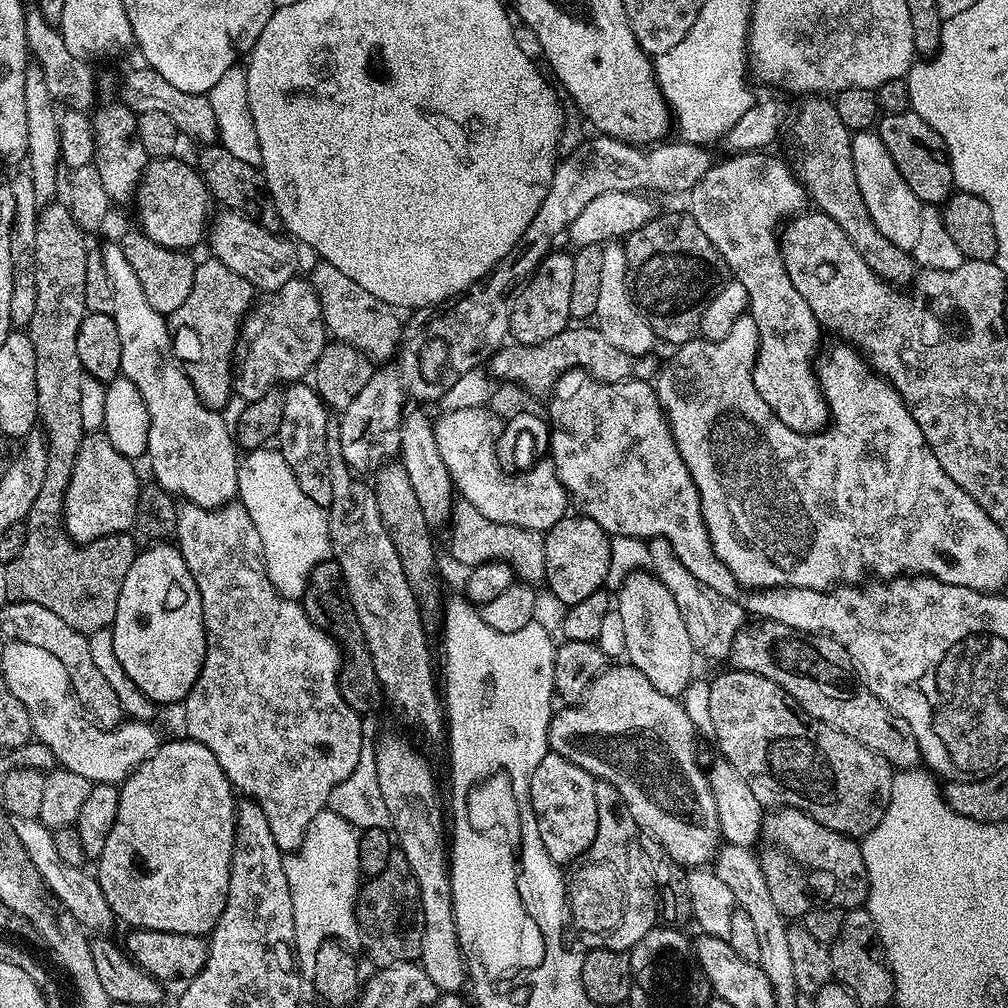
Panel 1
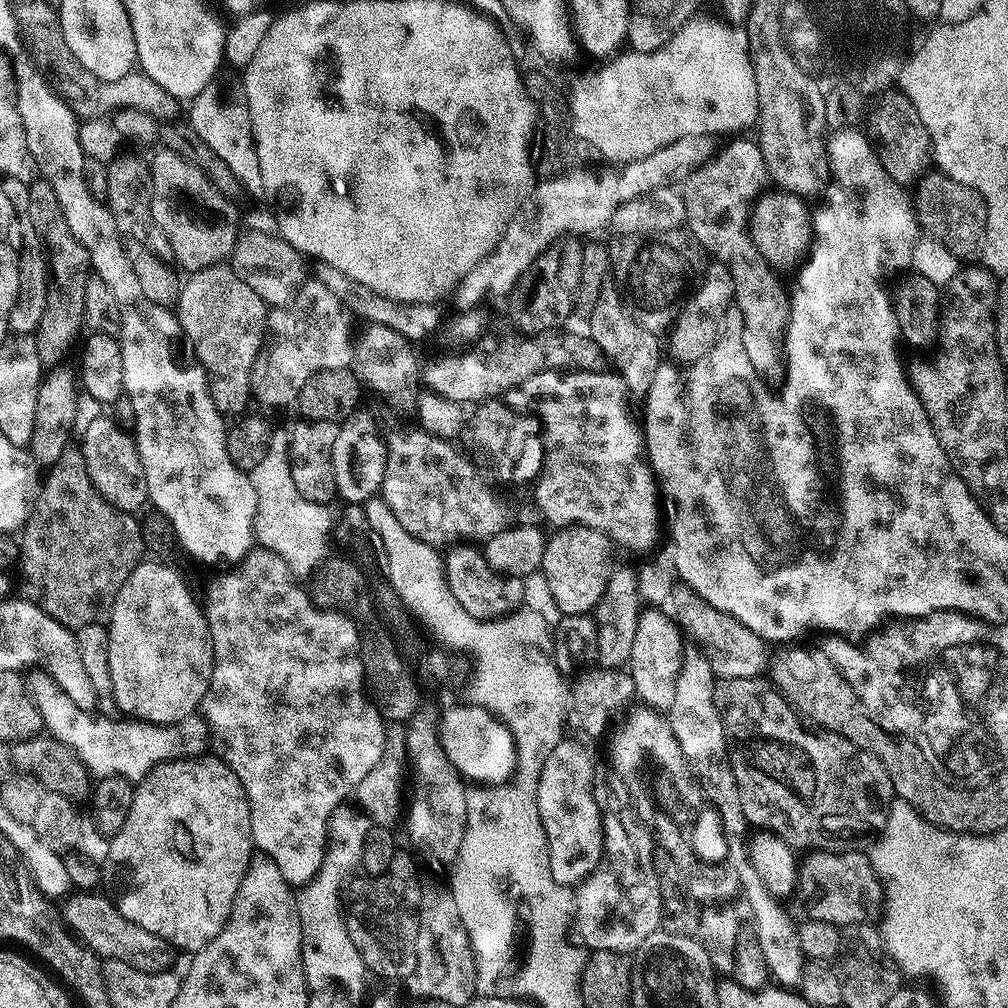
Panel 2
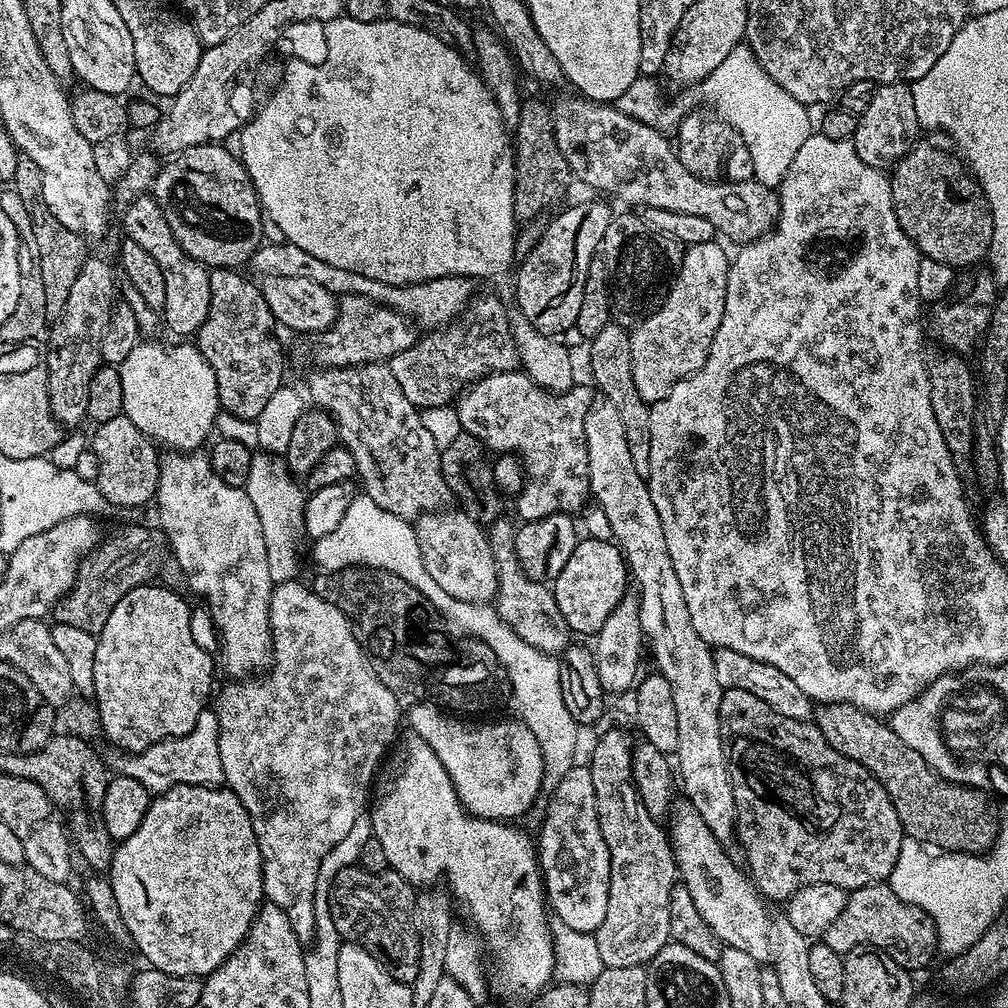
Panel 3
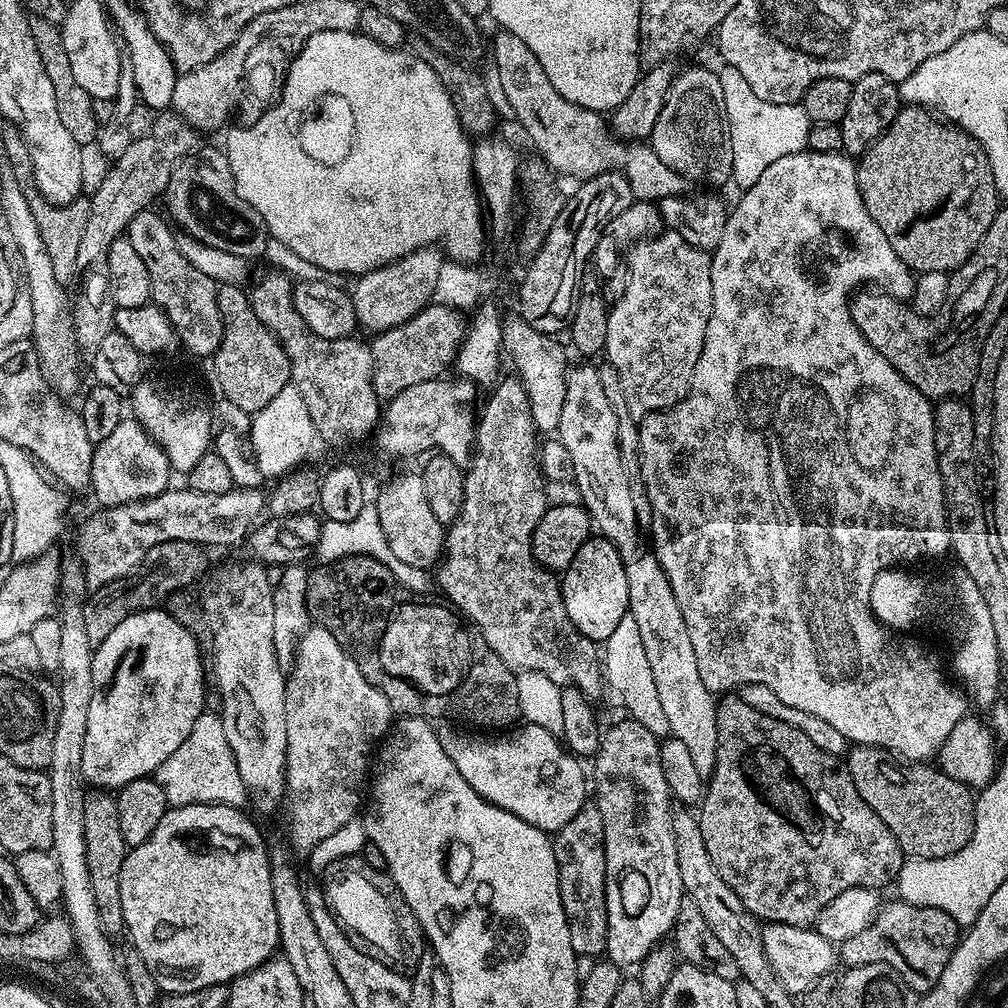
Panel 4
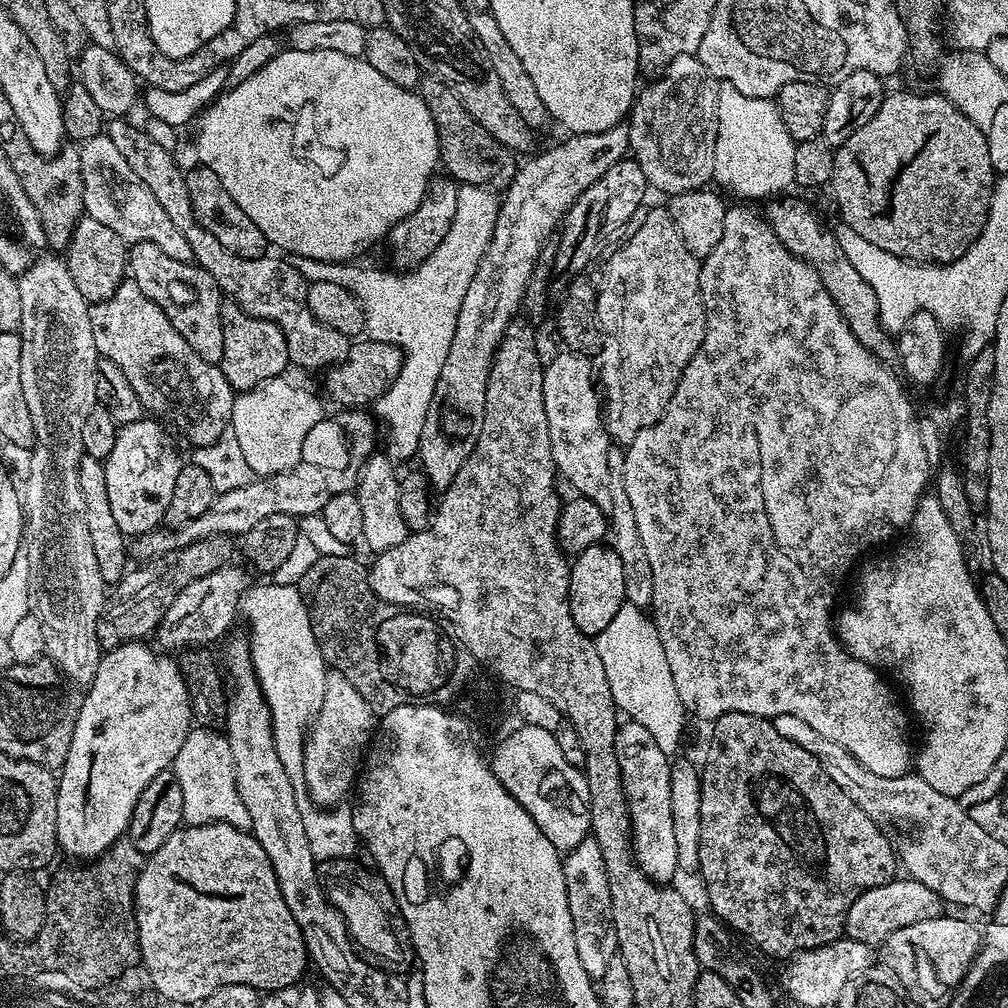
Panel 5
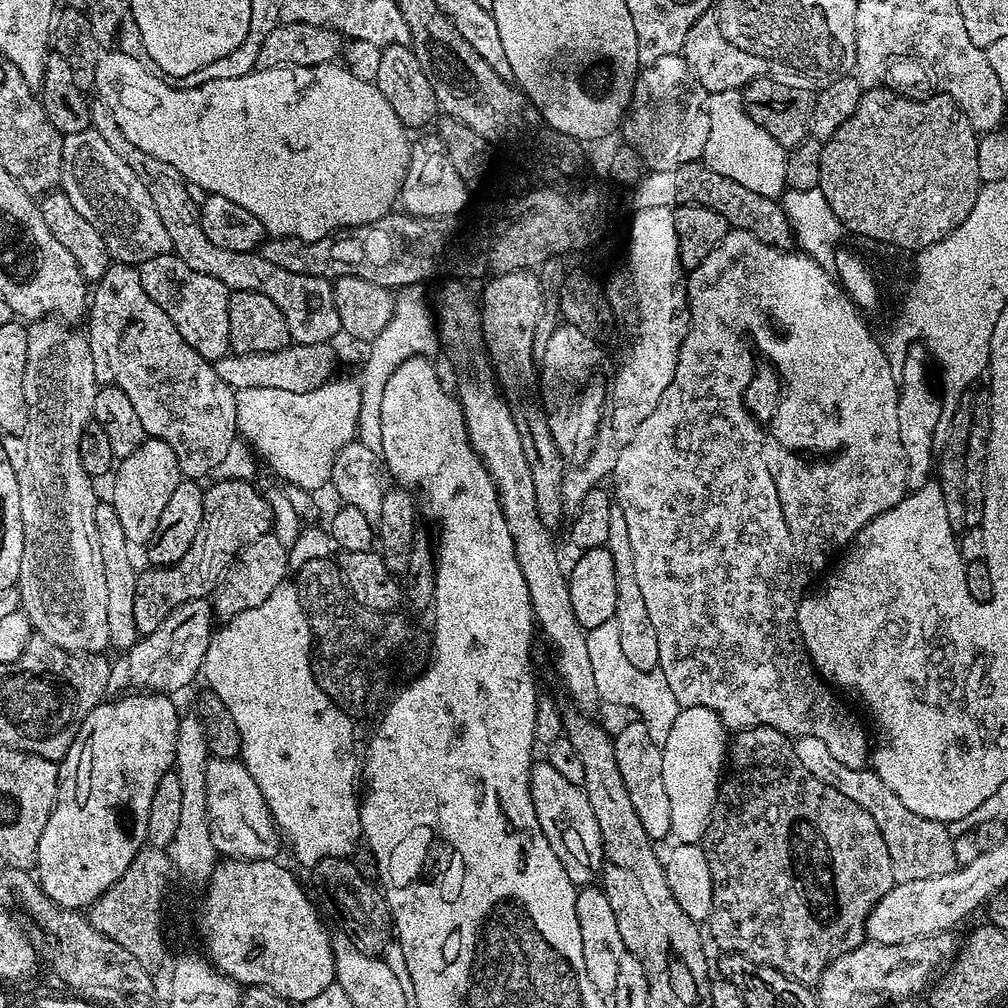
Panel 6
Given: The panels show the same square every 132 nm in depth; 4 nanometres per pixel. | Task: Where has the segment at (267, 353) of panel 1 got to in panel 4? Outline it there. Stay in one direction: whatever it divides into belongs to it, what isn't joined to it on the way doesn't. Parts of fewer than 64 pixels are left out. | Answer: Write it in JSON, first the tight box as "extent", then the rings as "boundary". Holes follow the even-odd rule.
{"extent":[350,246,445,334],"boundary":[[[425,246],[386,266],[378,266],[378,270],[364,273],[353,283],[356,285],[350,288],[357,325],[361,329],[365,328],[368,334],[375,334],[417,316],[422,309],[433,303],[438,274],[445,261],[445,253],[439,247]]]}

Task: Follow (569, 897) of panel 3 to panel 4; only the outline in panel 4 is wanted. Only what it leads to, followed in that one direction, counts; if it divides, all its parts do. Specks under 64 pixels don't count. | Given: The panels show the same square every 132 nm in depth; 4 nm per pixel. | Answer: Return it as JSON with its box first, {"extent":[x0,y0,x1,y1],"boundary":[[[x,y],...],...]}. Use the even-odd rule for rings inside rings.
{"extent":[552,802,608,958],"boundary":[[[586,802],[562,830],[554,834],[552,840],[554,858],[558,862],[558,886],[562,910],[570,926],[570,946],[574,946],[577,957],[592,956],[600,958],[605,955],[604,947],[608,937],[608,911],[606,910],[606,850],[604,849],[604,823],[602,814],[594,802]]]}

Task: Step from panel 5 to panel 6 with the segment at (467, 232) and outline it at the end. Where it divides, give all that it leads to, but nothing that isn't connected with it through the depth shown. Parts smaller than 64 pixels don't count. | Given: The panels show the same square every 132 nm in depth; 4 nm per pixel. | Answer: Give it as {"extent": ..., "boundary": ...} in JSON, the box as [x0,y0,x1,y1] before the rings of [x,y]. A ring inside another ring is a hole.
{"extent":[357,285,439,456],"boundary":[[[412,285],[395,295],[390,320],[378,338],[369,343],[370,353],[366,356],[360,376],[358,375],[360,398],[357,440],[377,456],[381,452],[381,402],[387,379],[405,360],[414,356],[431,357],[439,349],[435,317],[421,290],[419,285]]]}

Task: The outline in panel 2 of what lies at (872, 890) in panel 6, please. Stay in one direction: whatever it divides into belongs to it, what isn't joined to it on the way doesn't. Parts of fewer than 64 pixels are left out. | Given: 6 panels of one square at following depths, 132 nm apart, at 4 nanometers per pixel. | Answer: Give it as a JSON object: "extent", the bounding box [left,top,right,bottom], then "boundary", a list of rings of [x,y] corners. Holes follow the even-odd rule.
{"extent":[714,678,894,850],"boundary":[[[764,678],[717,679],[714,702],[720,711],[732,773],[738,786],[744,816],[749,825],[778,836],[793,849],[824,850],[832,836],[879,834],[888,821],[888,807],[894,793],[886,766],[866,750],[854,746],[845,736],[813,730],[779,690]]]}

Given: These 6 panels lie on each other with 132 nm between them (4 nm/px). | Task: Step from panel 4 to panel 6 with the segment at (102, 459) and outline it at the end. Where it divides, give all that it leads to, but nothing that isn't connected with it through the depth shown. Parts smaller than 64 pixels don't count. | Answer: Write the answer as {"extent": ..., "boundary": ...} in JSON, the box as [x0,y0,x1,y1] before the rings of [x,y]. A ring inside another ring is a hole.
{"extent":[110,438,181,545],"boundary":[[[151,438],[145,439],[132,454],[115,465],[110,502],[118,514],[118,522],[122,522],[122,530],[126,530],[129,545],[147,545],[158,526],[158,518],[162,518],[162,509],[181,478],[174,450],[170,450],[166,442]]]}

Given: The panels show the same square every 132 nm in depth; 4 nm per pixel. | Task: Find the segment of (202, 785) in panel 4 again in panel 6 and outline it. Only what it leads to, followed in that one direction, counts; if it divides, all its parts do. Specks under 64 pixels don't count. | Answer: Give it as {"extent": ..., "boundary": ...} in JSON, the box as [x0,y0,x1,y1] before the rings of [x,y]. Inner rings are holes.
{"extent":[206,759,281,860],"boundary":[[[209,759],[206,770],[206,810],[212,827],[212,837],[217,853],[234,860],[275,860],[280,848],[281,835],[264,801],[258,782],[250,778],[250,770],[239,759]]]}

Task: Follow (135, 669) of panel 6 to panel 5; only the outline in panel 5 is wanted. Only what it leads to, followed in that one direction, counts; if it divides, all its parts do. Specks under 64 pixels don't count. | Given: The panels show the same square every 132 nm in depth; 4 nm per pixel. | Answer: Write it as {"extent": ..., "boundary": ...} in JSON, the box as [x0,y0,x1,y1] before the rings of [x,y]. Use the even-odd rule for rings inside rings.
{"extent":[154,567,250,650],"boundary":[[[232,567],[219,568],[214,570],[214,574],[206,574],[206,578],[198,578],[198,582],[190,582],[190,586],[186,586],[186,590],[182,590],[182,594],[174,598],[164,615],[163,626],[154,633],[155,639],[160,639],[161,649],[200,650],[205,646],[212,646],[208,644],[215,640],[223,641],[229,635],[228,627],[235,622],[236,616],[238,620],[242,597],[250,587],[247,574],[240,568]]]}

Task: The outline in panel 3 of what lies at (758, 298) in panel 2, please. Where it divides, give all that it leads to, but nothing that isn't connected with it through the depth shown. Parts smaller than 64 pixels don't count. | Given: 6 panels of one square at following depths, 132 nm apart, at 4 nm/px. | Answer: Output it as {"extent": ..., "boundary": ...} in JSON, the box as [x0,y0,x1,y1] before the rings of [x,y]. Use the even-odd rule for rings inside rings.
{"extent":[674,112,752,181],"boundary":[[[692,112],[689,116],[687,113],[675,129],[674,147],[682,166],[703,180],[717,181],[722,173],[729,180],[749,179],[752,176],[752,159],[746,150],[746,142],[742,142],[740,135],[719,116],[704,112]],[[723,168],[724,172],[720,172]]]}

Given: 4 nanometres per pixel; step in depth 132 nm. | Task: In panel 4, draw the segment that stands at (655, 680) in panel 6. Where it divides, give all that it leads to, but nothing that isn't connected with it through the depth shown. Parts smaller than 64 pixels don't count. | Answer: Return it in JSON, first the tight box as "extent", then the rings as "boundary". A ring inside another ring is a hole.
{"extent":[602,616,670,738],"boundary":[[[624,616],[622,621],[618,622],[617,629],[605,640],[602,652],[605,681],[609,689],[612,688],[620,696],[629,711],[629,717],[646,726],[657,738],[667,737],[670,734],[669,723],[661,703],[658,702],[658,688],[654,683],[653,670],[647,661],[642,638],[632,616]]]}

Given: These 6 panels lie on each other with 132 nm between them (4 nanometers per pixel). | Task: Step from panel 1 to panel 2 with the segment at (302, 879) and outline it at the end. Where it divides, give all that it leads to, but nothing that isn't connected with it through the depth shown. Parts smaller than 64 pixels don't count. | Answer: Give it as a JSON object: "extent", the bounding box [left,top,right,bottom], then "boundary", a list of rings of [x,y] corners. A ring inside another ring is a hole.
{"extent":[296,802,373,994],"boundary":[[[348,802],[338,805],[328,819],[328,848],[324,851],[322,866],[316,877],[299,889],[296,909],[302,930],[302,966],[309,989],[339,986],[343,991],[355,994],[364,988],[366,969],[362,954],[358,954],[358,946],[350,942],[346,930],[342,893],[350,877],[360,868],[362,845],[373,826],[359,807]]]}

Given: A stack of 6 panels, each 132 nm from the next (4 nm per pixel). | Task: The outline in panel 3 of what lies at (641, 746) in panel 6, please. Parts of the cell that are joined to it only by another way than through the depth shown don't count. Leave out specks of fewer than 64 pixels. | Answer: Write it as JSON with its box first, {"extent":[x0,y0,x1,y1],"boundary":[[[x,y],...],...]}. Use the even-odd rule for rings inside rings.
{"extent":[592,728,678,968],"boundary":[[[612,728],[609,732],[604,732],[596,740],[596,745],[592,748],[592,777],[594,778],[594,798],[598,802],[598,822],[602,826],[602,838],[606,838],[606,846],[610,850],[610,898],[606,902],[606,918],[602,918],[602,926],[594,934],[598,942],[598,954],[600,964],[606,968],[614,966],[644,966],[647,965],[662,950],[664,944],[670,940],[670,890],[678,880],[678,869],[676,867],[676,857],[672,855],[670,837],[663,827],[648,813],[646,806],[641,802],[640,795],[634,782],[632,773],[632,749],[633,741],[628,741],[628,736],[620,728]]]}

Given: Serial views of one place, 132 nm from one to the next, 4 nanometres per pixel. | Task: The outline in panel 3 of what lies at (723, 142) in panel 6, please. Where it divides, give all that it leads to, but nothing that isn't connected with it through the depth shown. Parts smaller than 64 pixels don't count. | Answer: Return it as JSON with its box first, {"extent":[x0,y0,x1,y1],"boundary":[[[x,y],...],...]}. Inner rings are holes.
{"extent":[698,42,814,189],"boundary":[[[741,42],[734,50],[730,50],[730,54],[726,54],[726,58],[718,65],[718,70],[714,70],[705,80],[700,81],[698,91],[704,95],[705,102],[709,104],[707,107],[720,119],[727,122],[740,135],[742,142],[746,142],[746,150],[752,159],[754,179],[762,182],[768,188],[779,189],[790,162],[794,162],[794,154],[798,154],[802,142],[806,142],[806,138],[813,135],[814,120],[808,117],[809,109],[805,105],[799,104],[794,98],[790,98],[790,94],[786,94],[786,90],[779,88],[768,77],[766,70],[762,70],[756,55],[744,42]]]}

